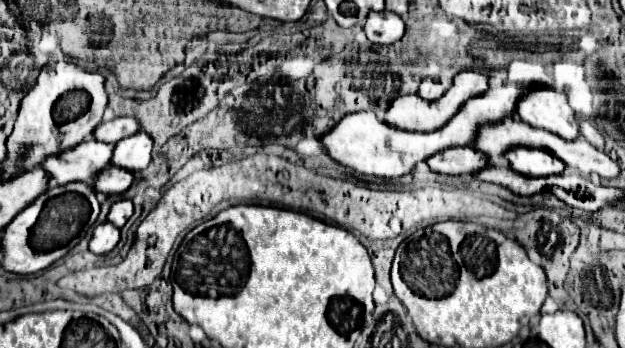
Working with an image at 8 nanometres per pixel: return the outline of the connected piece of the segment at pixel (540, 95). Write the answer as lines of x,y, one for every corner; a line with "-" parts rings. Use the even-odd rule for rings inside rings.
542,85
522,93
516,103
516,113
524,123
546,129
554,135
560,135
562,139
578,137
574,111
568,105
566,95
552,87

